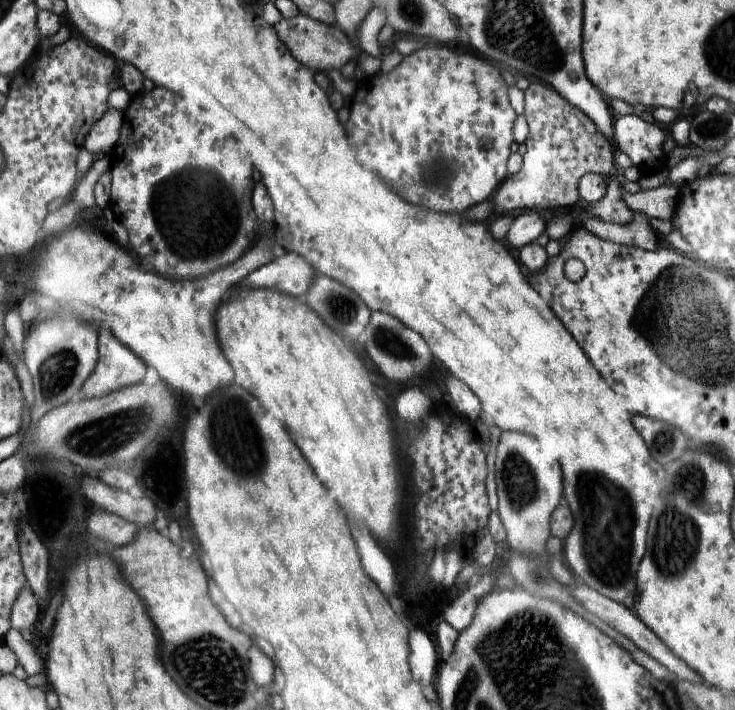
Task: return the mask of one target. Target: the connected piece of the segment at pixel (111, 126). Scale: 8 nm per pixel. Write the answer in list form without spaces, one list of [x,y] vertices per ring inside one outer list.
[[[109,110],[107,114],[95,124],[94,130],[88,135],[84,148],[93,156],[110,154],[120,138],[120,128],[124,124],[123,112]]]

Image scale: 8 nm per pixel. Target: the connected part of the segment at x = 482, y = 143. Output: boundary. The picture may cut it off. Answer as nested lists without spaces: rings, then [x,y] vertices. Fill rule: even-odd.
[[[427,47],[413,52],[403,58],[396,68],[386,73],[374,74],[374,78],[364,80],[356,92],[354,92],[354,104],[352,104],[352,114],[348,120],[348,132],[352,132],[352,118],[354,118],[354,140],[356,144],[360,144],[360,156],[364,156],[364,164],[368,164],[370,168],[376,168],[376,172],[380,172],[380,176],[384,176],[384,180],[388,180],[388,184],[392,184],[392,188],[396,188],[396,192],[400,192],[400,196],[408,196],[408,200],[416,202],[416,204],[424,204],[426,208],[436,208],[436,212],[462,212],[466,208],[471,208],[488,200],[488,196],[492,196],[494,190],[499,190],[498,186],[504,182],[506,178],[506,160],[510,154],[510,146],[512,146],[512,124],[516,118],[516,112],[510,106],[508,100],[508,86],[500,74],[500,70],[496,66],[492,66],[490,62],[484,62],[472,54],[454,54],[448,48]]]

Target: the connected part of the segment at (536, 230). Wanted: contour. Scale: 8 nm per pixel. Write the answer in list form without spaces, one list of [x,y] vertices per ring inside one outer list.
[[[539,212],[520,213],[520,216],[513,219],[506,240],[518,251],[526,244],[536,241],[546,228],[547,221]]]

